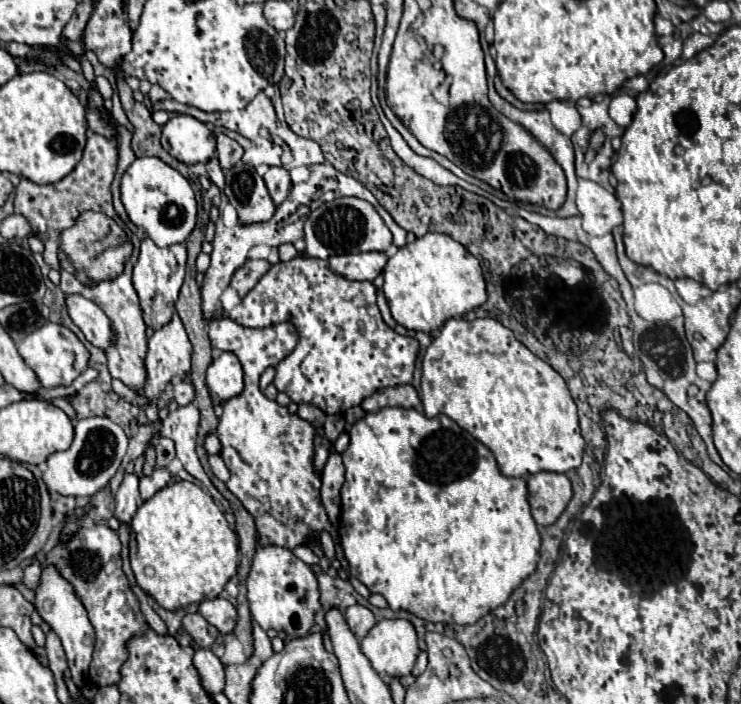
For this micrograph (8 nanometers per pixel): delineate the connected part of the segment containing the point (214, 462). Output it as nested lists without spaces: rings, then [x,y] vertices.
[[[210,455],[208,461],[210,461],[210,469],[212,469],[212,473],[214,473],[220,481],[226,483],[226,481],[230,479],[230,471],[228,471],[228,467],[224,465],[222,457],[220,457],[220,455]]]

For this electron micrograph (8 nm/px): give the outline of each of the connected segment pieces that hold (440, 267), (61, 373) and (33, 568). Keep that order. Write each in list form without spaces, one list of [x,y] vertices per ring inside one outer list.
[[[426,233],[414,243],[400,247],[398,253],[388,259],[382,277],[382,291],[394,321],[410,331],[436,331],[448,319],[462,317],[484,305],[488,297],[480,261],[444,233]]]
[[[46,323],[38,331],[24,337],[18,343],[18,353],[22,355],[26,365],[30,369],[34,369],[34,373],[38,375],[38,381],[46,389],[70,385],[80,373],[84,373],[88,369],[88,361],[90,361],[90,353],[82,345],[82,341],[68,327],[56,325],[56,323]]]
[[[34,557],[32,559],[32,563],[24,569],[24,585],[28,585],[28,587],[36,587],[38,585],[38,579],[40,579],[40,571],[42,571],[42,567],[40,567],[40,561]]]

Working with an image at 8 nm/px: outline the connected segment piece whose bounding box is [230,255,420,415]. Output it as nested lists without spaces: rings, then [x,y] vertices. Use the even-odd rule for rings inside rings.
[[[294,257],[288,263],[272,265],[270,271],[256,283],[256,287],[242,299],[242,303],[230,311],[230,319],[244,327],[268,327],[274,323],[290,323],[298,333],[298,343],[290,355],[286,355],[276,367],[274,385],[280,393],[286,393],[296,405],[314,405],[326,415],[344,415],[350,407],[360,405],[366,397],[382,387],[396,387],[412,383],[412,373],[418,357],[418,341],[402,337],[390,329],[376,305],[376,287],[370,281],[348,281],[334,275],[326,261]]]

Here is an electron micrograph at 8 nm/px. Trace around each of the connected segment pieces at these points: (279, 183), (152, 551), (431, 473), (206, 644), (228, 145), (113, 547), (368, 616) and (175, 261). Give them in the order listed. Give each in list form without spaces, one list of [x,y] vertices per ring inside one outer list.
[[[270,167],[268,173],[264,175],[264,183],[270,191],[270,197],[276,205],[280,205],[284,201],[284,197],[288,195],[290,187],[292,187],[292,181],[290,181],[290,175],[284,167]]]
[[[176,481],[138,507],[132,519],[130,563],[138,587],[174,611],[222,593],[238,569],[238,537],[202,487]]]
[[[386,407],[386,409],[380,409],[378,413],[368,413],[364,419],[356,421],[348,433],[350,433],[350,445],[342,453],[342,461],[346,467],[346,475],[344,475],[346,481],[342,485],[342,515],[340,515],[340,525],[338,525],[340,545],[350,563],[350,573],[358,581],[362,581],[368,587],[368,591],[380,593],[388,601],[390,609],[394,611],[404,609],[432,623],[458,623],[458,625],[476,623],[480,617],[488,615],[490,611],[506,603],[510,593],[528,575],[536,571],[536,563],[540,559],[540,533],[530,513],[526,479],[504,477],[498,469],[498,463],[492,451],[486,445],[482,445],[476,437],[472,437],[468,431],[464,431],[456,421],[452,421],[446,415],[428,419],[416,409]]]
[[[188,613],[182,619],[182,627],[190,633],[190,637],[194,639],[194,643],[200,649],[210,649],[218,637],[218,629],[214,625],[210,625],[200,613]]]
[[[218,133],[216,135],[216,153],[218,153],[220,167],[222,169],[230,169],[230,167],[234,167],[242,159],[244,149],[234,139],[226,137],[224,133]]]
[[[94,525],[90,529],[82,527],[68,543],[58,543],[42,563],[42,567],[58,567],[60,575],[74,585],[76,595],[82,599],[90,615],[90,623],[96,629],[96,645],[88,669],[88,681],[96,687],[116,685],[120,681],[120,665],[124,663],[124,657],[128,657],[124,653],[124,645],[128,637],[134,637],[146,629],[146,619],[140,611],[138,597],[122,571],[120,553],[122,545],[116,531],[106,525]]]
[[[350,605],[346,609],[346,621],[348,621],[352,633],[358,637],[358,640],[362,640],[372,629],[372,625],[376,623],[374,613],[362,605]]]
[[[148,237],[142,239],[140,257],[138,257],[138,263],[134,265],[134,277],[132,279],[134,279],[136,293],[140,297],[144,323],[148,327],[158,331],[172,321],[174,303],[176,303],[176,297],[178,297],[180,287],[182,287],[182,279],[184,279],[184,267],[186,267],[186,247],[182,243],[160,249],[158,245],[152,245],[152,241],[148,241]]]

